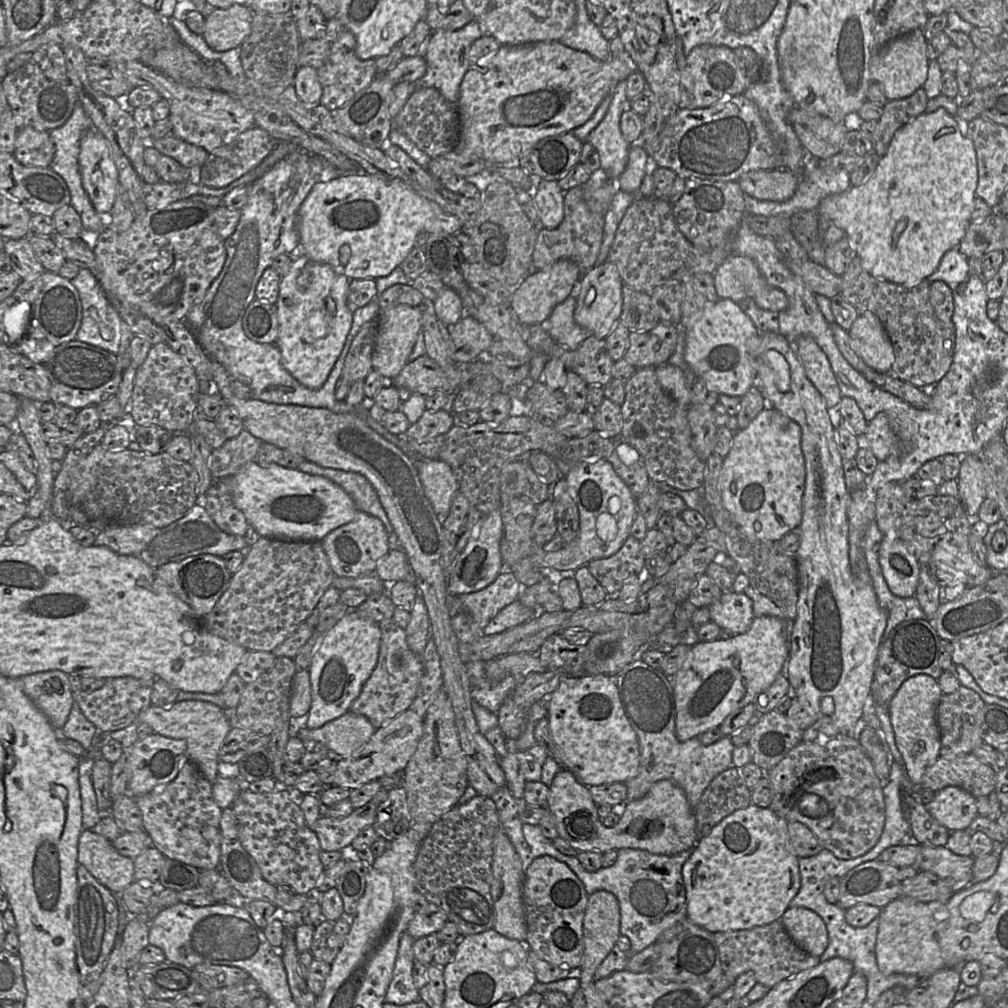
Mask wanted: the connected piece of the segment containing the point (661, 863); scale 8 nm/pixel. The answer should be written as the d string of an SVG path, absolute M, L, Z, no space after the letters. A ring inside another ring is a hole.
M523 823L522 828L534 858L548 855L567 864L582 881L588 895L597 890L606 890L616 896L620 907L620 934L627 936L631 942L630 950L625 952L628 958L655 943L663 931L686 918L687 898L682 868L690 858L692 849L667 856L641 849L622 848L617 850L618 857L613 866L589 872L577 856L567 856L557 850L538 825Z

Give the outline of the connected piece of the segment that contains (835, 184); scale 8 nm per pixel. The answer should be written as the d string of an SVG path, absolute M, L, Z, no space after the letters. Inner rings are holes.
M805 152L805 166L799 176L799 182L794 195L785 201L761 200L744 193L745 215L778 215L794 213L800 210L817 209L820 201L832 194L845 192L851 187L850 173L846 170L824 170L819 165L818 158Z

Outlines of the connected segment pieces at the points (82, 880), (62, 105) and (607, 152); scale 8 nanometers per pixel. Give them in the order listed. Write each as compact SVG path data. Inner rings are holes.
M83 865L77 866L77 890L74 904L76 964L80 996L89 1004L98 991L108 957L118 938L119 908L115 894L102 885Z
M31 60L8 72L2 79L2 88L17 129L31 126L39 131L51 131L62 126L79 103L77 89L69 80L48 79Z
M620 81L611 95L611 103L602 121L587 137L600 156L601 173L616 181L624 172L631 144L620 129L620 118L628 108L627 82Z

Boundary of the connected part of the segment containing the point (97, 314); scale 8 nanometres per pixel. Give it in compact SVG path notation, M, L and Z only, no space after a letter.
M80 268L78 275L70 281L79 293L83 310L82 323L76 339L117 355L120 344L131 341L134 336L129 326L122 320L114 306L110 303L91 271L86 268Z

